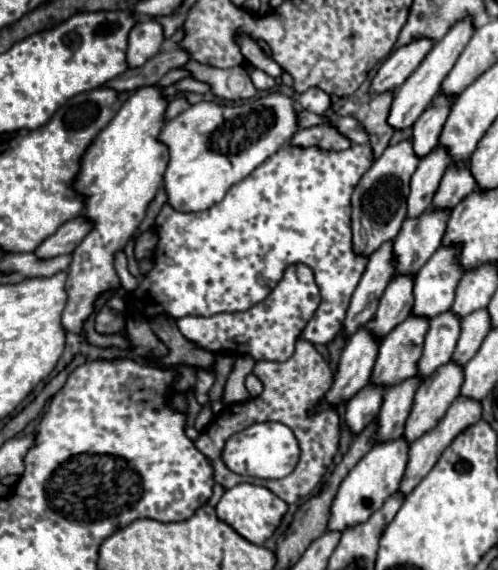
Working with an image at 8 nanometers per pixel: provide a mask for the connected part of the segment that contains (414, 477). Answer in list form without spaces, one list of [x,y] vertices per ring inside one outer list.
[[[462,395],[456,397],[456,399],[452,401],[452,405],[448,407],[448,411],[444,413],[444,417],[436,423],[436,427],[430,429],[428,433],[424,433],[422,437],[418,437],[418,441],[412,443],[412,447],[410,447],[410,461],[408,461],[406,473],[404,473],[402,483],[400,483],[400,491],[402,491],[404,495],[408,495],[408,493],[430,473],[430,469],[436,465],[436,461],[438,461],[438,457],[444,453],[444,449],[446,449],[460,433],[464,433],[470,425],[478,423],[480,419],[482,419],[482,403],[480,403],[480,401],[470,399],[470,397],[462,397]]]

